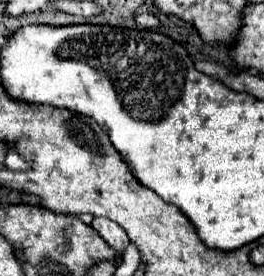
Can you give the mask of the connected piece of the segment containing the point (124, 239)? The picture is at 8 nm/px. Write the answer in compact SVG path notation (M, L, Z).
M97 217L97 219L93 219L93 227L107 241L107 245L111 249L115 249L115 257L121 257L125 253L125 249L129 245L129 237L117 223L113 223L111 219L105 219L105 217Z

